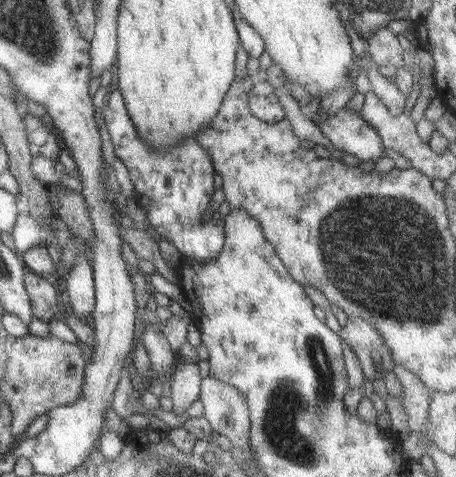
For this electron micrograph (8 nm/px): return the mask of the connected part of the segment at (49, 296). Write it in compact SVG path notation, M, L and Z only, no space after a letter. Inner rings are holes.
M30 270L24 275L24 284L32 303L32 316L34 319L42 320L46 323L54 316L58 292L46 276L38 275Z

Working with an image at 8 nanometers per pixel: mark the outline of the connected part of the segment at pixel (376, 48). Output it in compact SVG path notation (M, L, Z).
M389 27L380 28L376 33L370 33L368 38L367 54L379 66L395 66L400 68L403 64L402 45L398 42L396 34Z

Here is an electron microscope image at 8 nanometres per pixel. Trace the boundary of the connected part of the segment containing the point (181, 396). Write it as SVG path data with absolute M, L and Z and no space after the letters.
M178 361L171 374L170 398L175 413L184 413L199 400L202 376L196 363Z

